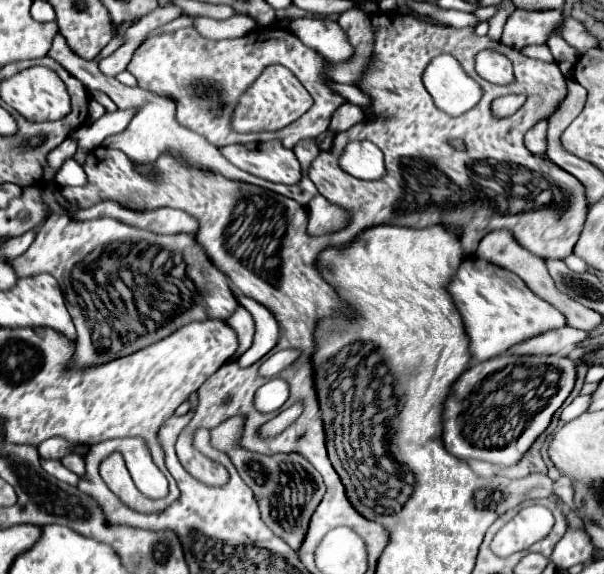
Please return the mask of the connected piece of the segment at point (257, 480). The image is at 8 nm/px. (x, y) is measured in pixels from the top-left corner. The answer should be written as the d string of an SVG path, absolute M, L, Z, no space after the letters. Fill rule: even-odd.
M241 416L227 419L211 430L210 442L213 447L229 456L241 479L251 487L255 501L259 503L263 523L277 537L281 537L289 547L299 551L299 547L307 535L311 515L315 513L317 505L321 503L321 499L325 495L323 479L317 473L317 469L305 457L301 457L297 453L267 457L267 455L257 455L257 453L243 449L239 445L239 441L243 434L244 422L245 419Z

